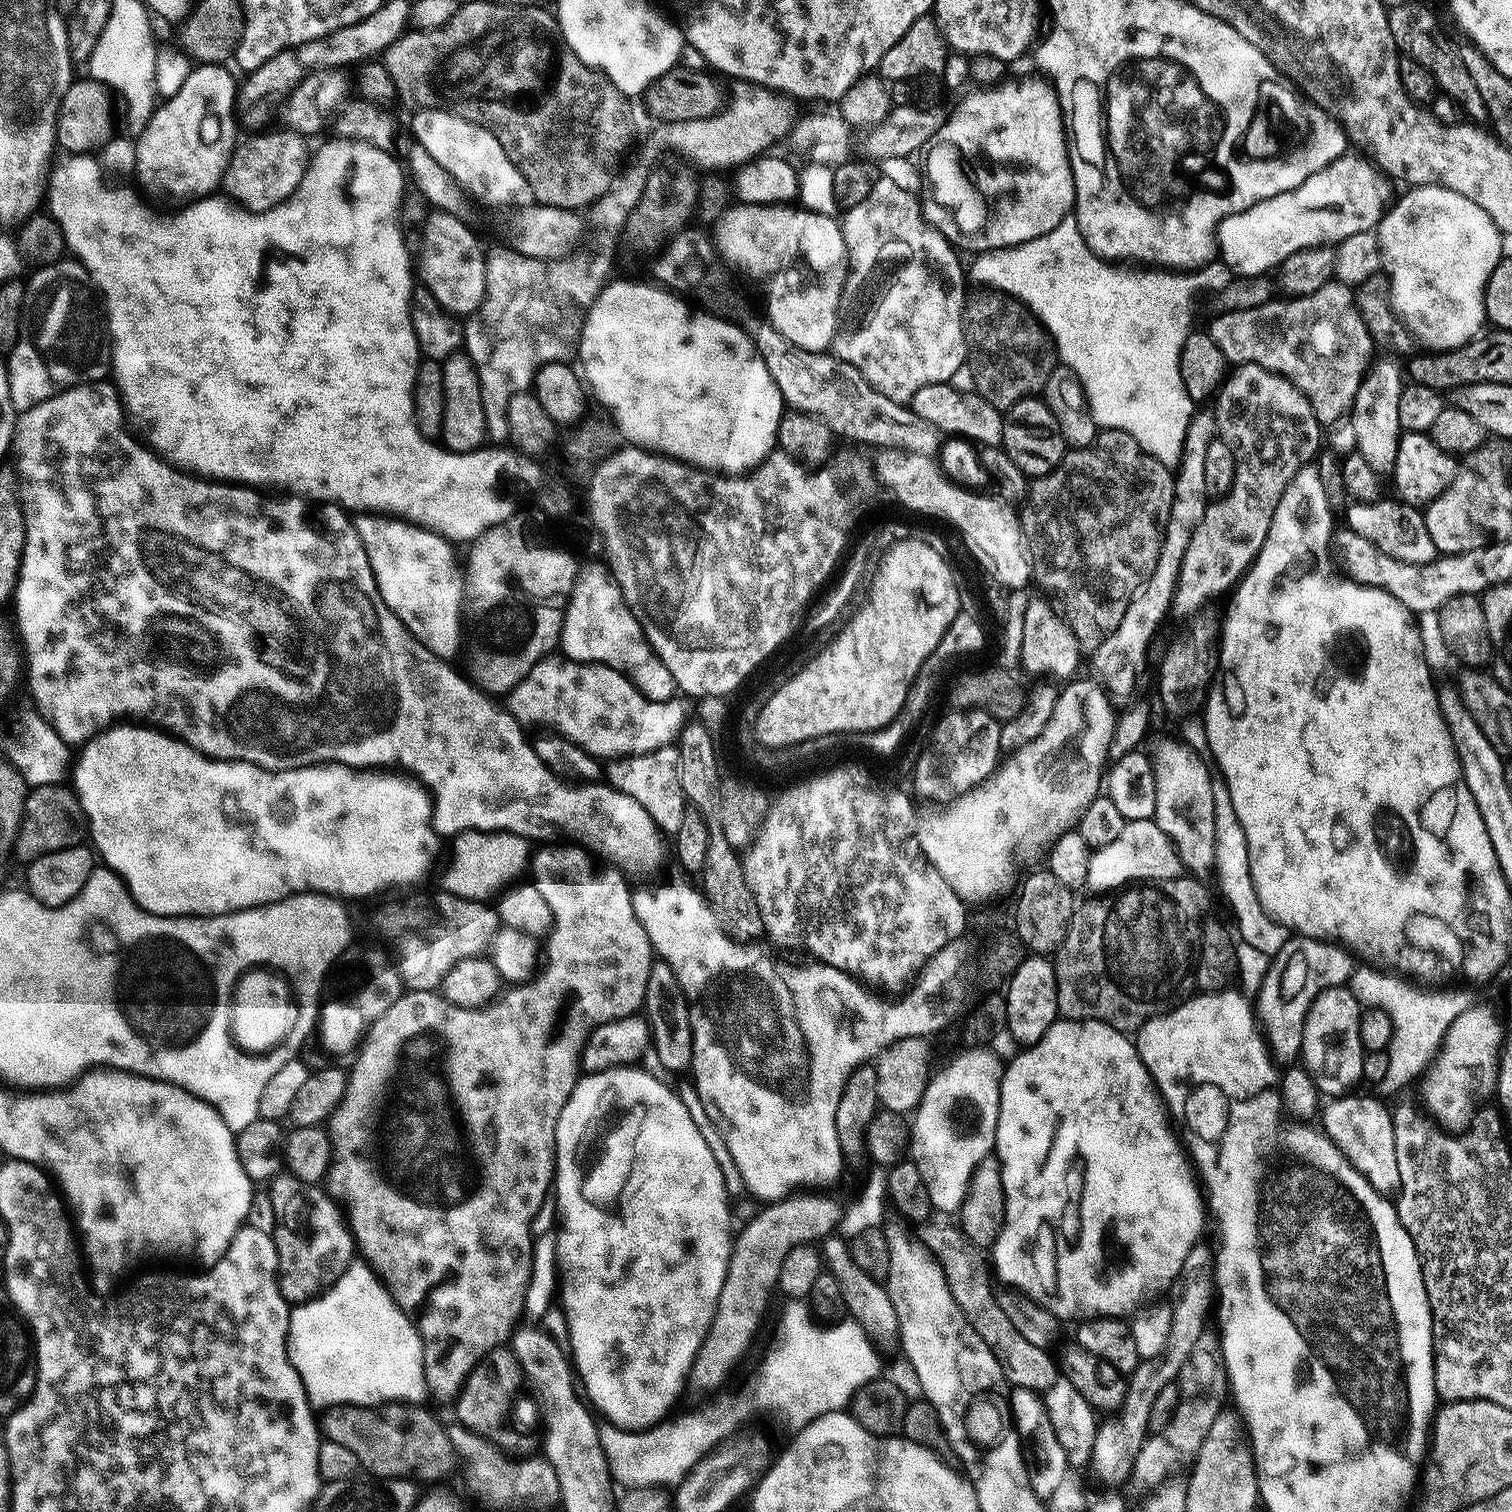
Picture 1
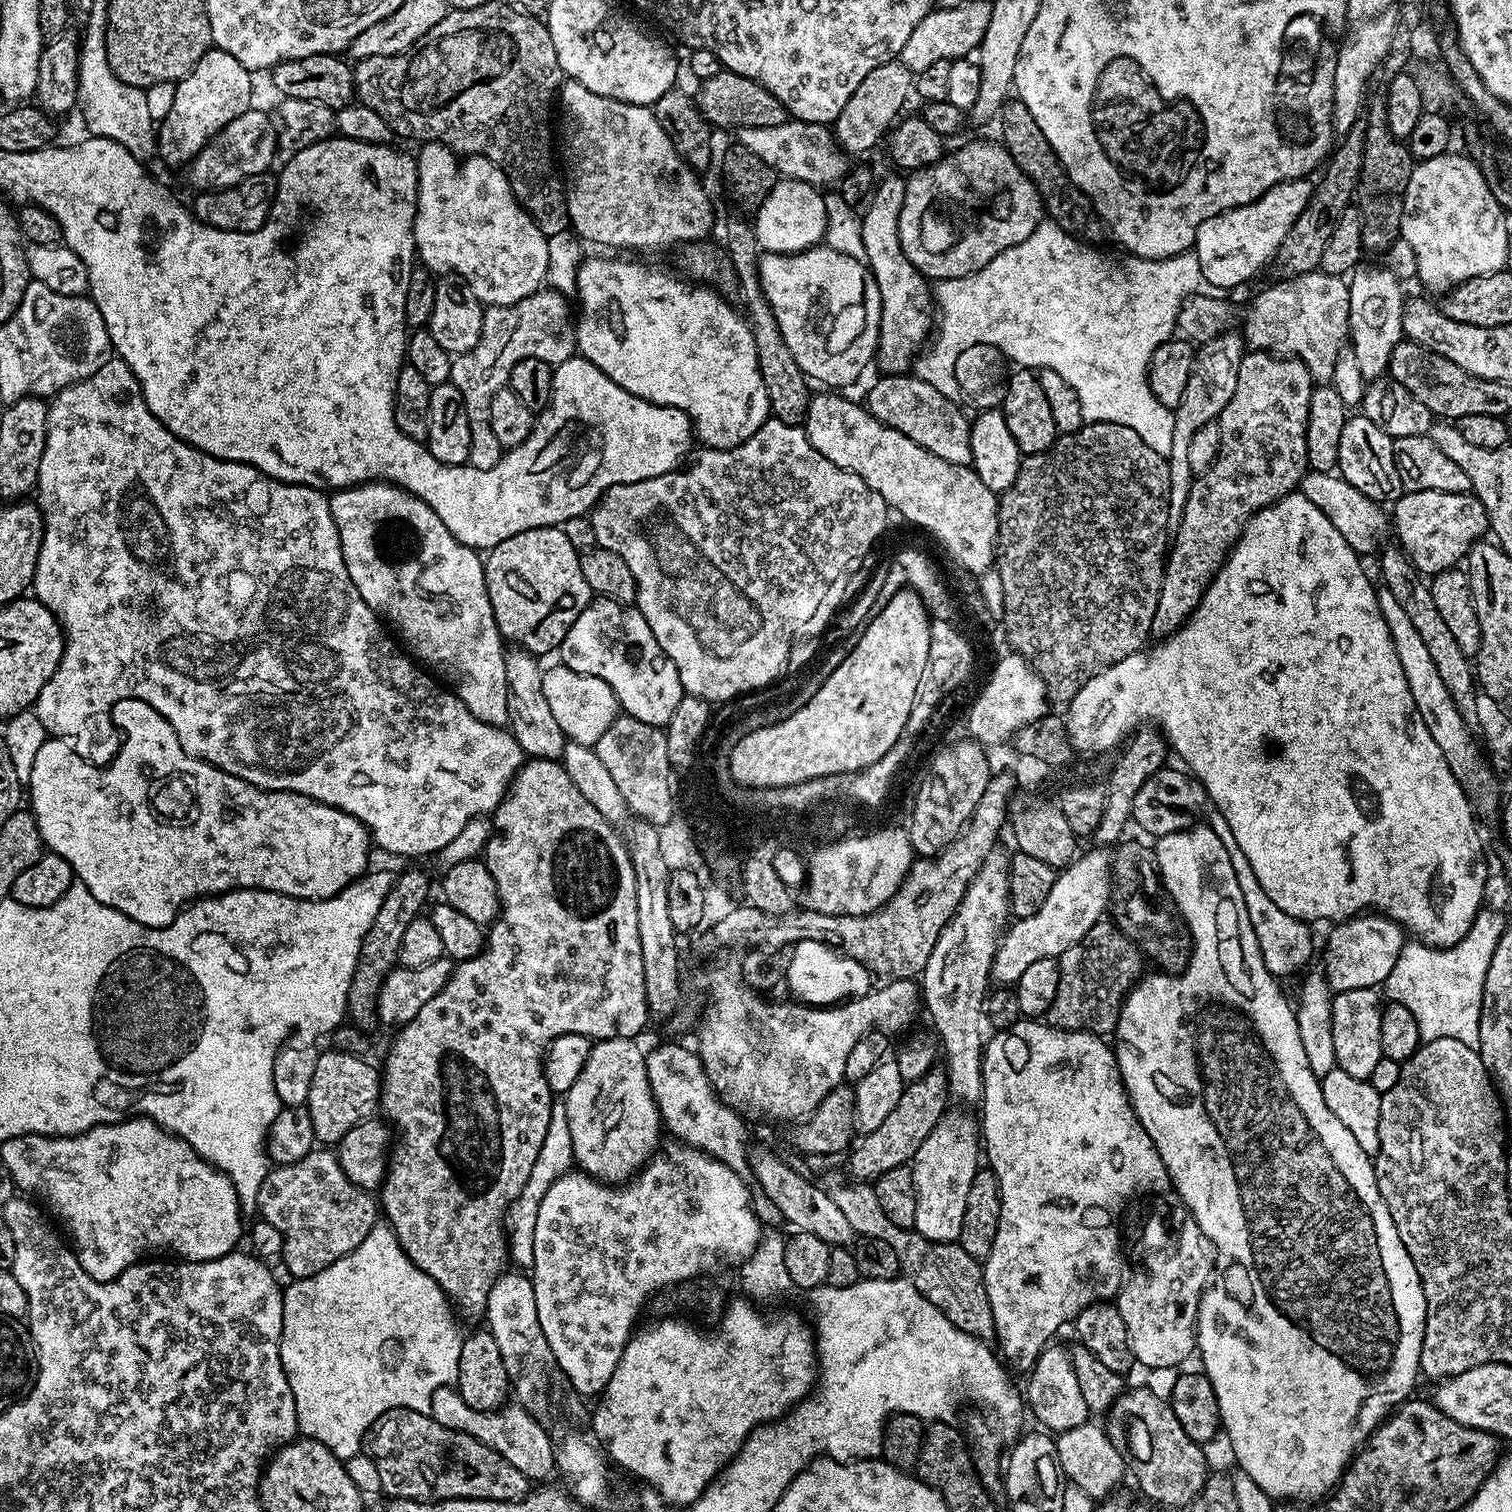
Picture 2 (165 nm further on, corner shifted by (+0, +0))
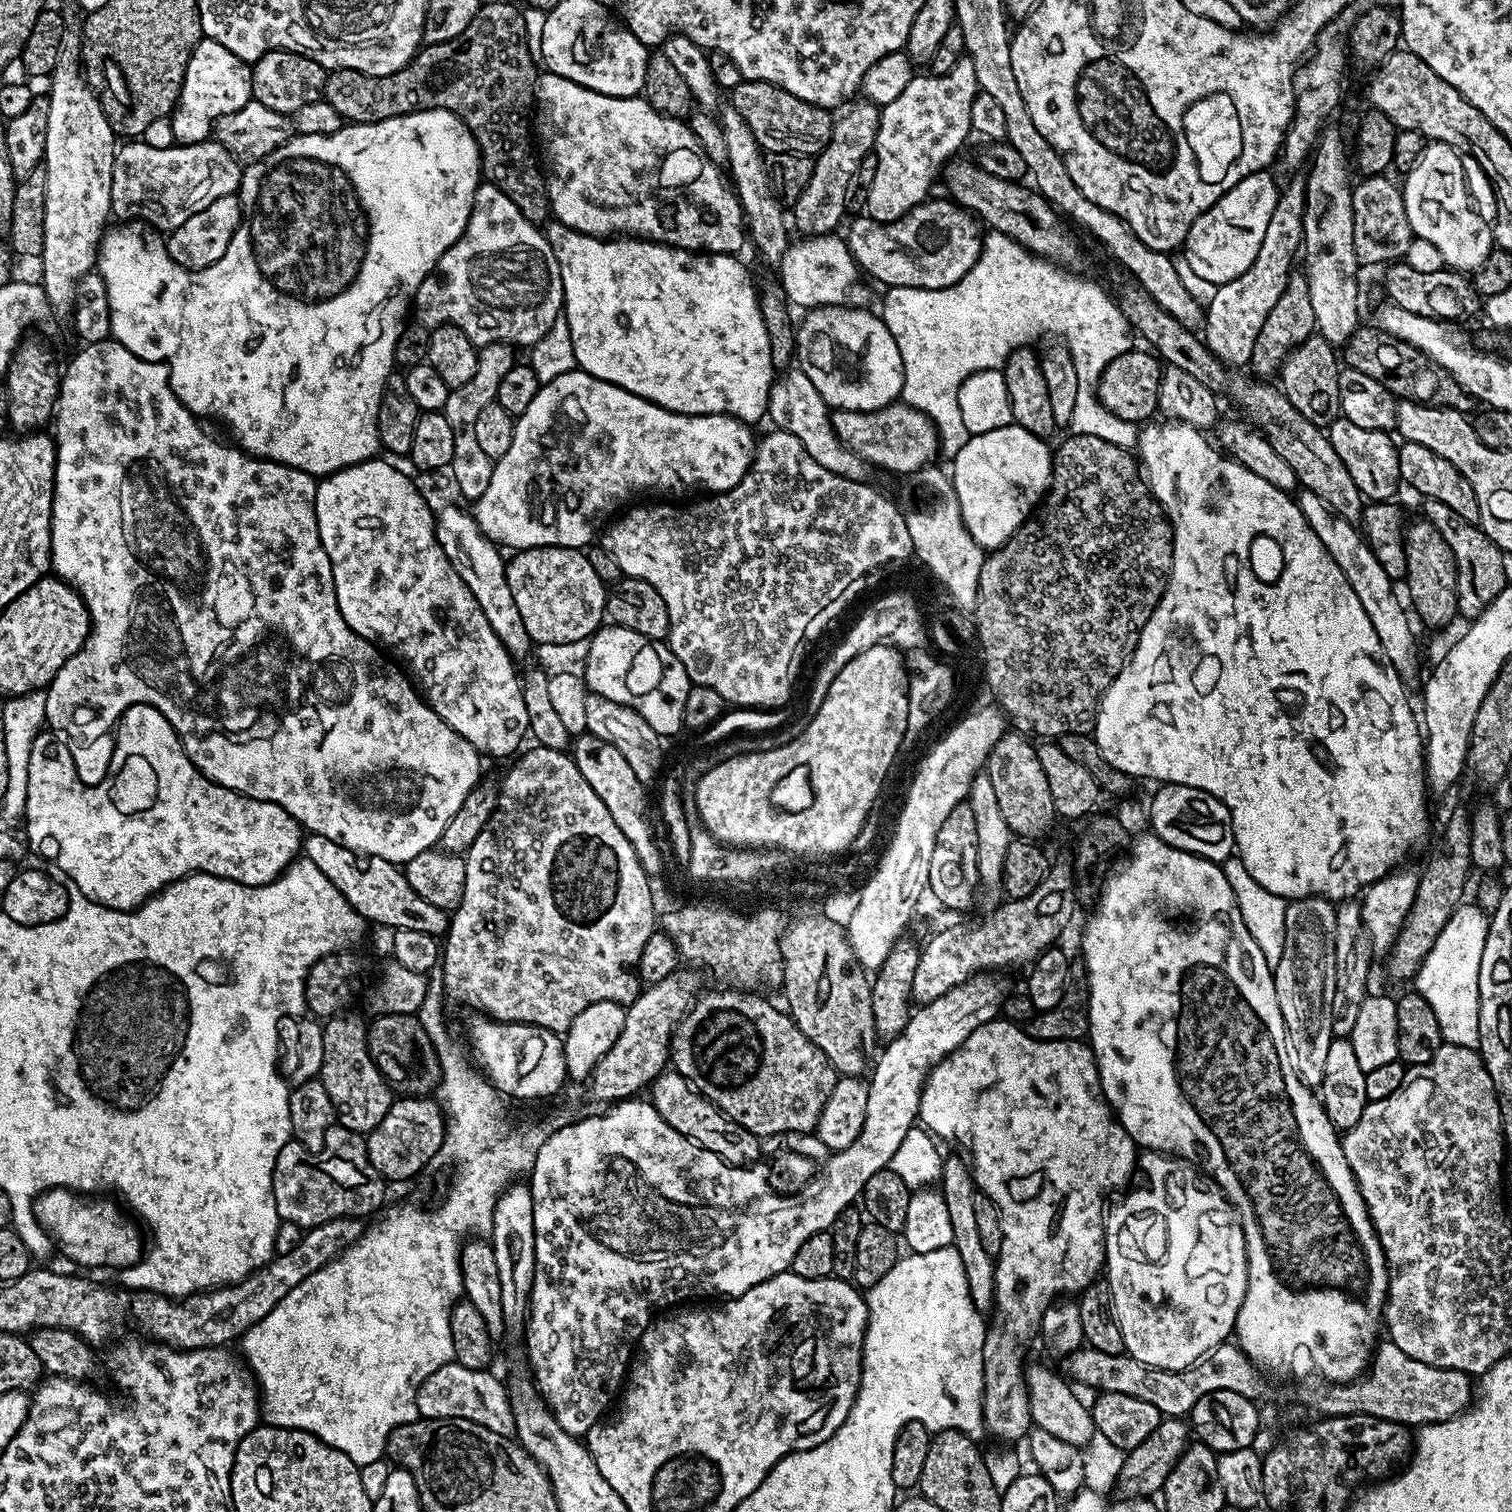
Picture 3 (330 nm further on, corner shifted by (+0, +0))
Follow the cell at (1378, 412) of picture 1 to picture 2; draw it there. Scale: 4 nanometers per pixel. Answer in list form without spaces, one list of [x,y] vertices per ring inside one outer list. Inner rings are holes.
[[[1367,262],[1358,264],[1349,277],[1348,285],[1348,293],[1350,294],[1350,318],[1348,319],[1350,348],[1355,354],[1358,370],[1361,371],[1364,380],[1374,382],[1387,373],[1394,346],[1400,344],[1403,339],[1401,318],[1404,313],[1406,295],[1404,296],[1402,292],[1402,282],[1389,268],[1382,264],[1380,266],[1367,264]]]

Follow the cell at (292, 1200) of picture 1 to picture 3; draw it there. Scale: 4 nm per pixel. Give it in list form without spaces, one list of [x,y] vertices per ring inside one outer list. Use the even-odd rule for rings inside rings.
[[[333,1126],[326,1134],[326,1142],[313,1152],[291,1142],[281,1145],[278,1154],[274,1154],[272,1185],[279,1219],[302,1230],[348,1220],[363,1221],[377,1211],[386,1196],[385,1181],[364,1156],[361,1137],[339,1126]]]

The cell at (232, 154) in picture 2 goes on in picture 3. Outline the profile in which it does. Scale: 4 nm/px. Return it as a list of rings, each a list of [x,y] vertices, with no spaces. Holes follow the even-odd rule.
[[[214,138],[170,147],[150,146],[143,140],[123,143],[111,168],[112,216],[126,222],[130,213],[142,214],[154,227],[171,233],[210,202],[239,191],[243,165],[236,160],[228,162],[227,158],[225,148]]]

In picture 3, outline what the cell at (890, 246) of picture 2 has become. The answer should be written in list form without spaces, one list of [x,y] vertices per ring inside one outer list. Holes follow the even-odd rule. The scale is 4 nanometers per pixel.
[[[970,58],[959,60],[944,76],[931,74],[913,75],[911,82],[894,98],[894,102],[880,108],[880,125],[876,135],[874,155],[878,158],[878,166],[874,170],[874,182],[866,189],[868,196],[868,212],[877,225],[889,224],[902,218],[914,206],[923,204],[929,199],[932,183],[941,175],[942,169],[964,144],[964,139],[972,132],[970,112],[976,97],[978,85],[974,70],[974,62]]]

